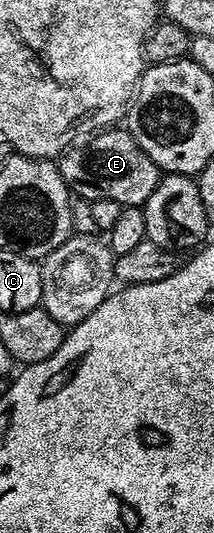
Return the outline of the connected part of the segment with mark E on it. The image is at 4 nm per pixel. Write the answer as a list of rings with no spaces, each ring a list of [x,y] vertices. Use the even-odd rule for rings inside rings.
[[[105,128],[93,133],[88,140],[85,146],[77,145],[65,150],[58,159],[60,175],[69,191],[75,197],[85,198],[91,203],[114,200],[119,206],[143,207],[150,192],[154,192],[154,188],[160,183],[160,167],[154,164],[154,160],[150,160],[150,156],[146,156],[146,152],[142,152],[127,129]]]

